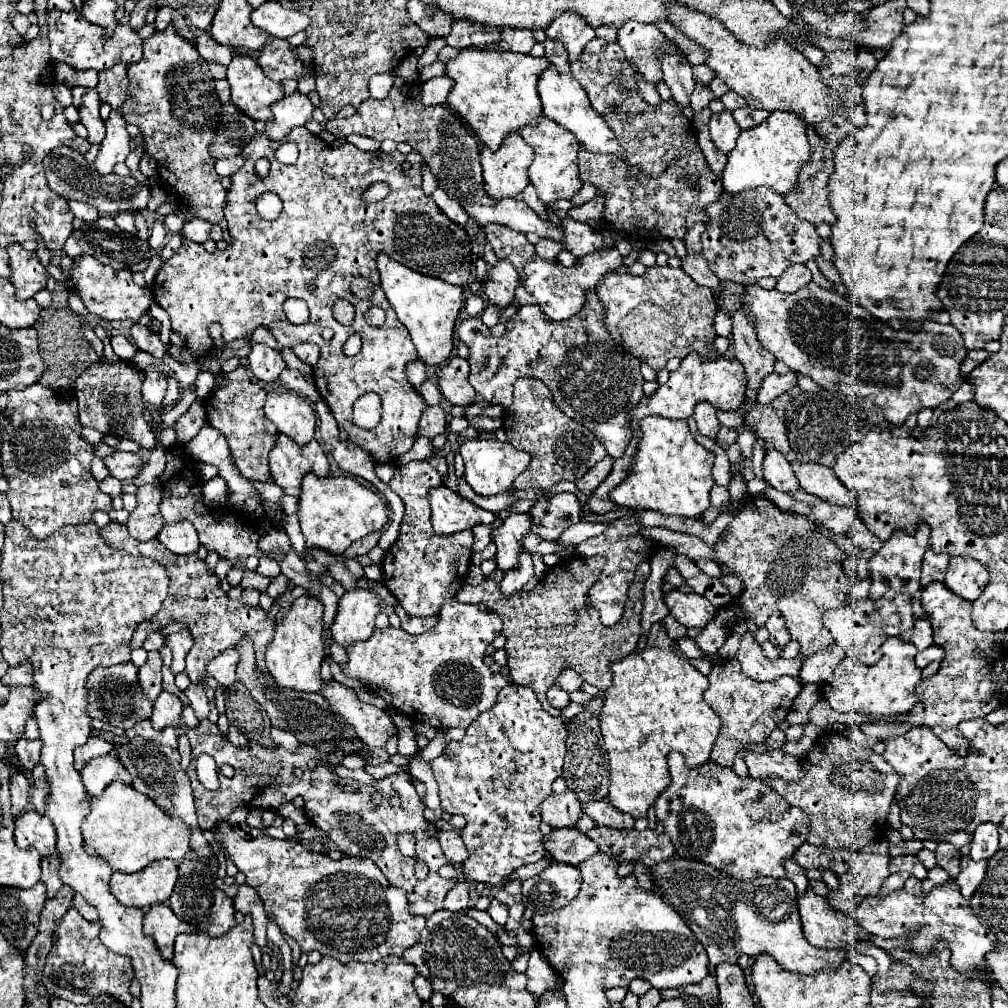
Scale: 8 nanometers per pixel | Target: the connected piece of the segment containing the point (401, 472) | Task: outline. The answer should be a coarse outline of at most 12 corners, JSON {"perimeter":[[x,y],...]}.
{"perimeter":[[428,461],[388,483],[406,513],[384,585],[408,615],[438,615],[468,577],[474,531],[438,537]]}

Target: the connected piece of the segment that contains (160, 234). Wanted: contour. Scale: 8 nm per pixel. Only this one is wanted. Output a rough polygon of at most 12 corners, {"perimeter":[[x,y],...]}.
{"perimeter":[[156,221],[148,241],[150,248],[158,250],[162,246],[165,228]]}

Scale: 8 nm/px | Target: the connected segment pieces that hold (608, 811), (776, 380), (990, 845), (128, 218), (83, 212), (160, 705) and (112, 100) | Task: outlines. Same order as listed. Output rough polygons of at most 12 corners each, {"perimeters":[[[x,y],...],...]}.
{"perimeters":[[[606,799],[590,801],[584,811],[614,829],[632,829],[634,819]],[[796,371],[764,377],[758,401],[770,403],[796,385]],[[982,823],[974,831],[970,857],[990,859],[998,851],[998,825]],[[118,213],[114,221],[122,231],[136,233],[134,215]],[[68,201],[74,217],[94,221],[100,215],[90,205]],[[162,691],[154,701],[150,721],[158,731],[176,727],[182,715],[182,701]],[[126,63],[98,73],[100,101],[118,109],[126,101]]]}

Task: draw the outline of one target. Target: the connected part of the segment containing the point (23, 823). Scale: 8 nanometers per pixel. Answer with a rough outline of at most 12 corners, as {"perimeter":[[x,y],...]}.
{"perimeter":[[16,817],[16,845],[56,855],[56,831],[48,817]]}

